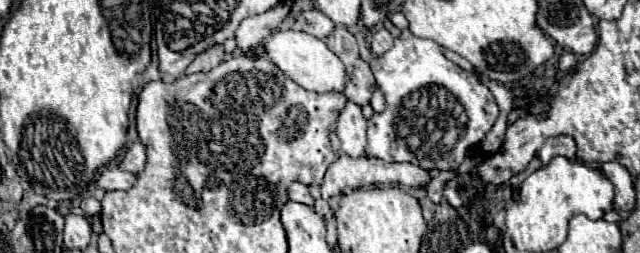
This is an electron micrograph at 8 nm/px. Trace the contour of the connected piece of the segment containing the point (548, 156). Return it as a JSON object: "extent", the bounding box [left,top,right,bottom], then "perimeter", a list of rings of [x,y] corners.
{"extent":[537,136,575,166],"perimeter":[[[557,136],[557,138],[547,138],[541,152],[537,152],[539,160],[547,166],[553,158],[565,156],[573,158],[575,156],[575,140],[571,136]]]}

